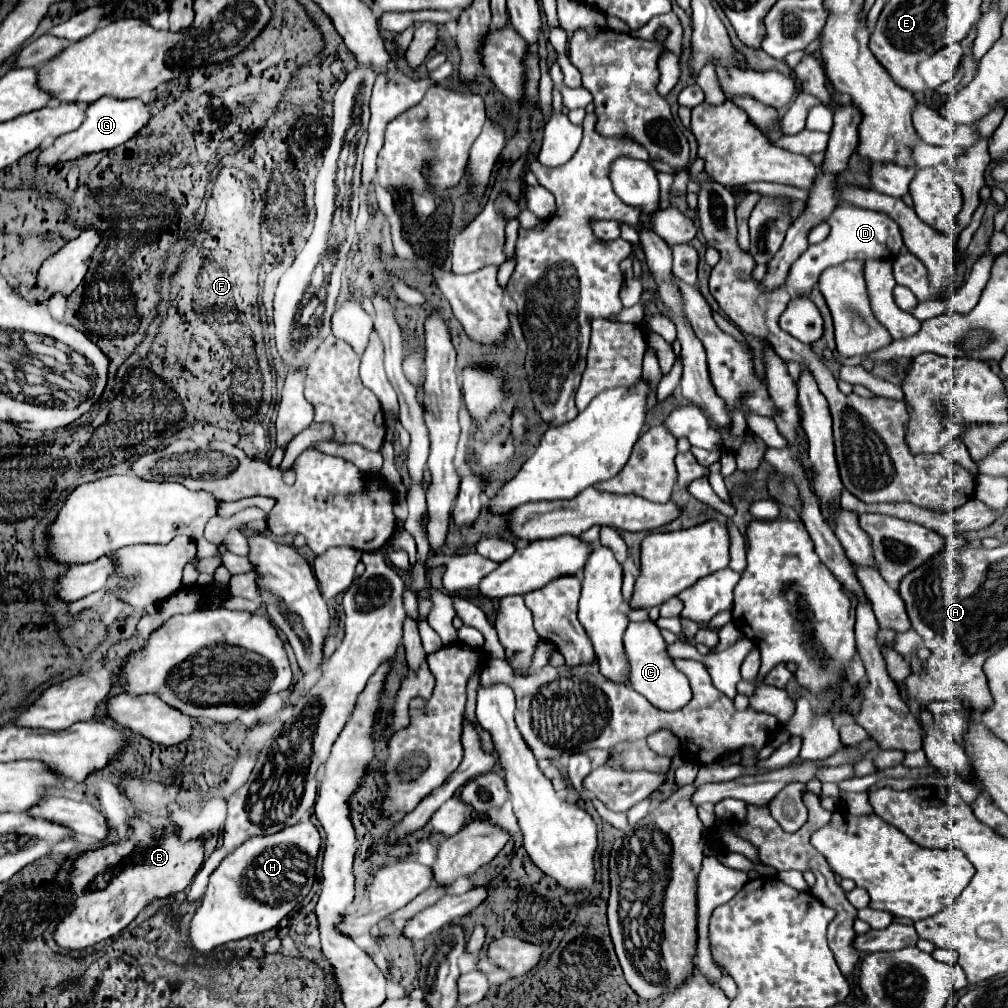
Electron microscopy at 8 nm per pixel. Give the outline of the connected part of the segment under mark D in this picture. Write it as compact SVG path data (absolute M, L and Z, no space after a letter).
M836 206L828 216L830 234L820 242L806 248L806 252L792 264L786 286L792 288L794 294L810 294L818 276L824 268L842 264L846 260L894 260L904 250L904 238L900 226L894 220L888 220L882 212L872 212L856 206Z

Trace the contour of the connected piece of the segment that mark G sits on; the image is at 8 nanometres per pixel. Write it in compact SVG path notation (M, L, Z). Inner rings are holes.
M102 96L100 100L92 102L84 112L86 112L84 124L78 130L56 138L48 148L44 148L40 152L40 156L36 160L38 168L56 166L60 162L76 160L82 154L92 154L92 152L102 152L102 150L116 148L116 146L124 144L126 140L130 140L132 136L136 136L136 132L142 126L146 126L148 120L150 120L150 110L138 98L136 100L118 100L118 98L112 98L112 96Z

